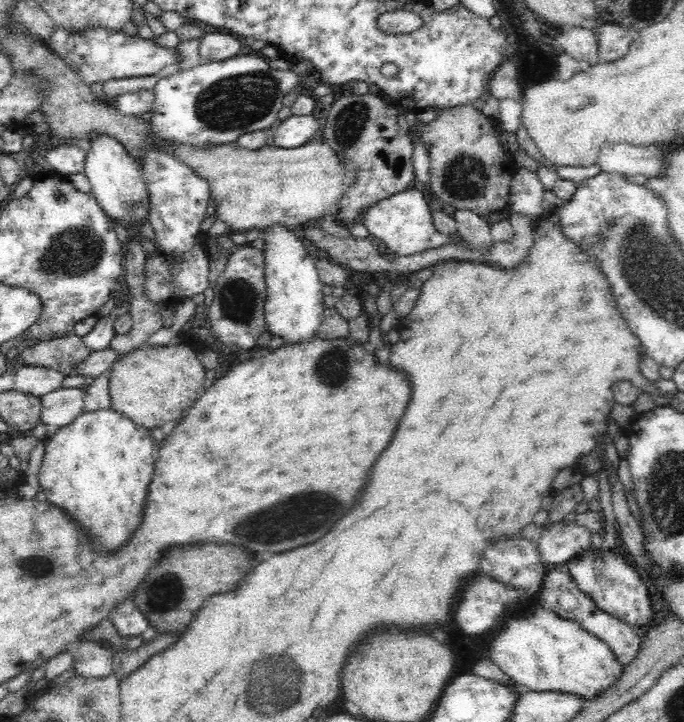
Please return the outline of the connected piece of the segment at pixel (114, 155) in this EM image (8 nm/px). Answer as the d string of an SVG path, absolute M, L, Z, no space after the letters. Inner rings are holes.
M110 135L92 137L89 146L84 173L92 185L94 198L111 220L118 221L131 236L136 236L139 224L148 220L150 212L150 196L142 181L138 162L132 155L128 155L126 147L118 139Z

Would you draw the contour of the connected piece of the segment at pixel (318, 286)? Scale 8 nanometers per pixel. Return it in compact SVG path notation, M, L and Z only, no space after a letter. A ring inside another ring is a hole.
M276 223L263 232L262 238L266 242L263 250L265 255L265 283L267 288L265 303L266 331L277 334L284 340L284 345L299 343L317 336L318 327L324 321L325 305L322 297L322 281L316 270L315 257L302 238L302 226L286 227Z

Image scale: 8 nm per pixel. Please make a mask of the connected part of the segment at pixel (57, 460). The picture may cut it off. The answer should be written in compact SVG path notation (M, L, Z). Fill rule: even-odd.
M111 408L84 411L74 422L62 426L48 437L45 450L38 474L42 498L76 518L80 528L92 540L94 550L116 552L128 544L144 516L144 498L157 462L158 446L149 431Z

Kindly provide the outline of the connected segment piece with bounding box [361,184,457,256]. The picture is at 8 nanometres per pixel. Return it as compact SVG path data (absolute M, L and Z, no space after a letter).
M415 184L368 207L361 222L364 223L370 235L381 240L384 247L388 247L391 255L408 256L457 241L456 237L438 232L432 220L432 210L424 197L424 191L422 187Z

